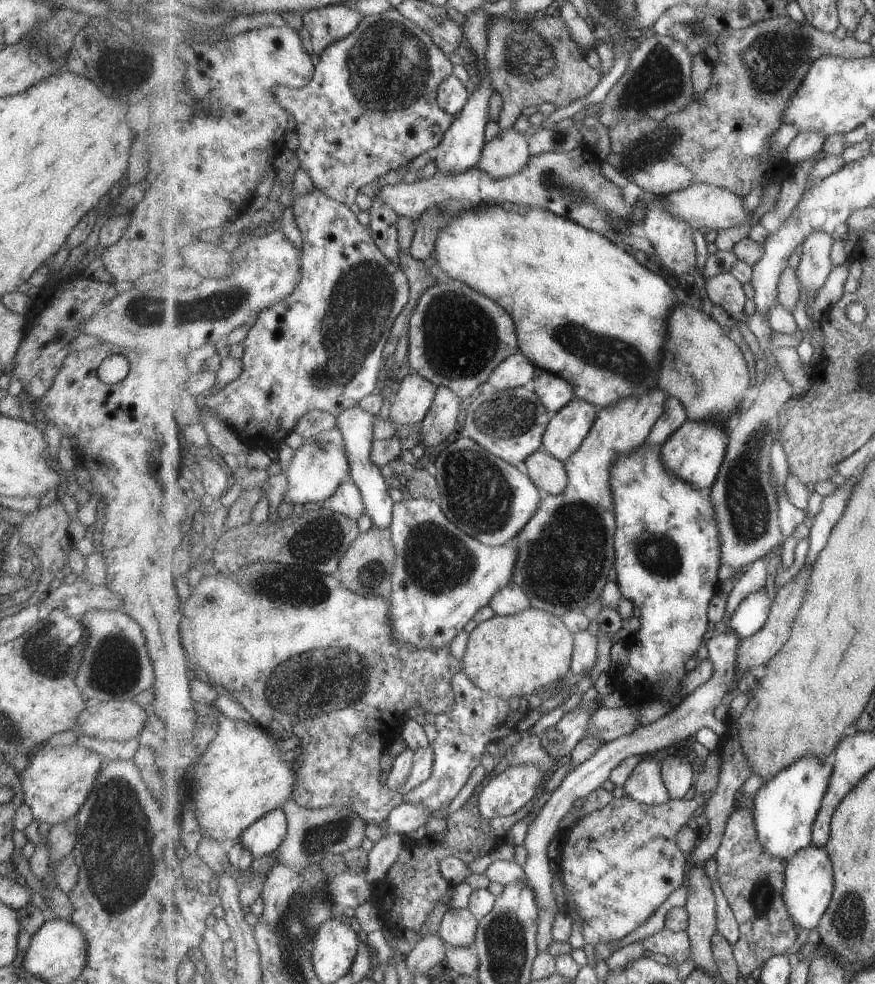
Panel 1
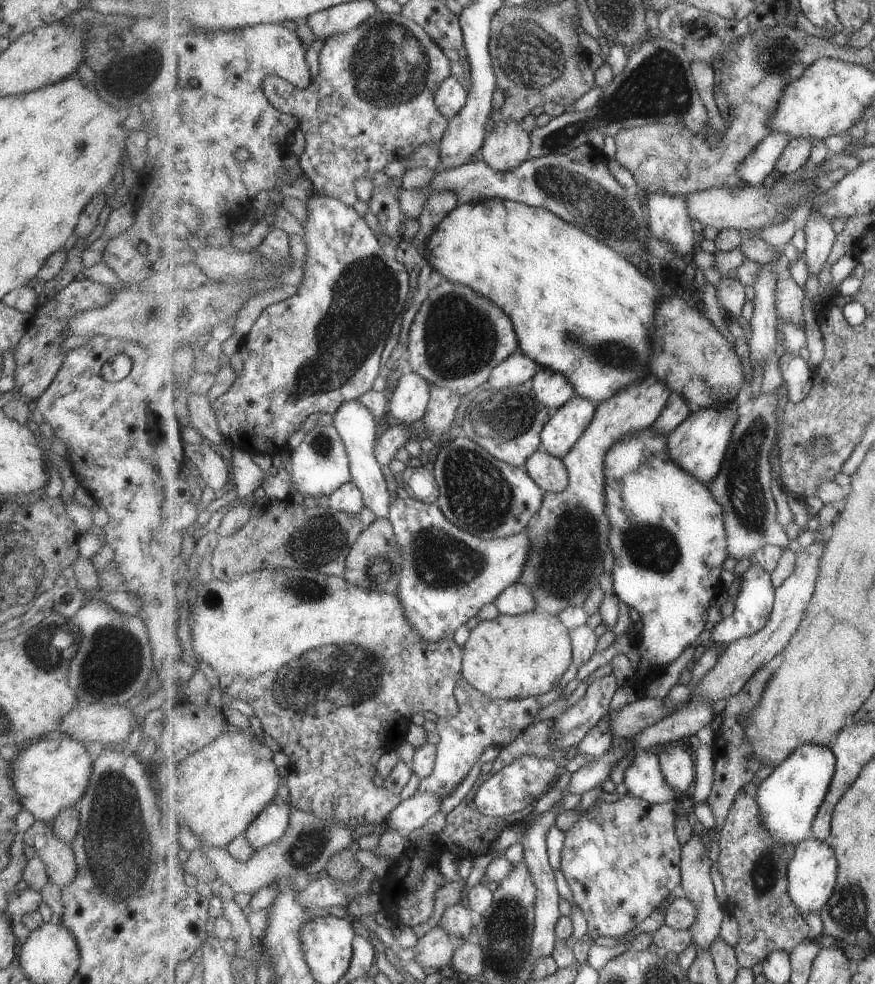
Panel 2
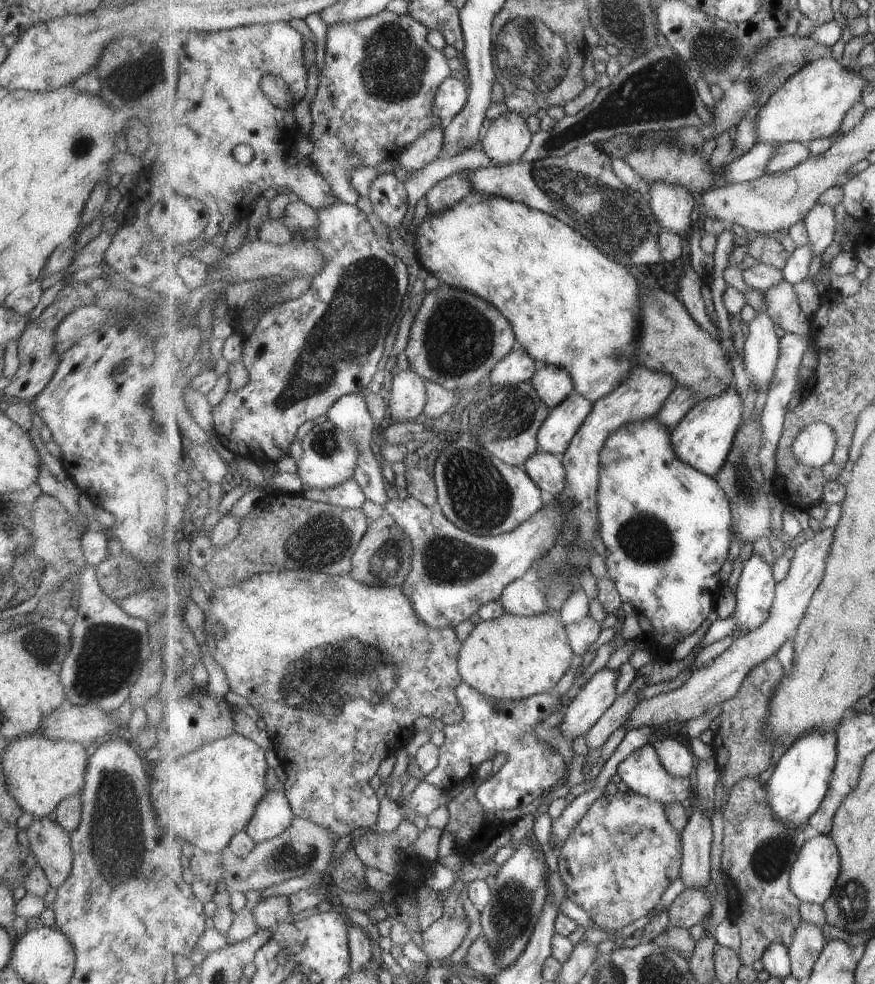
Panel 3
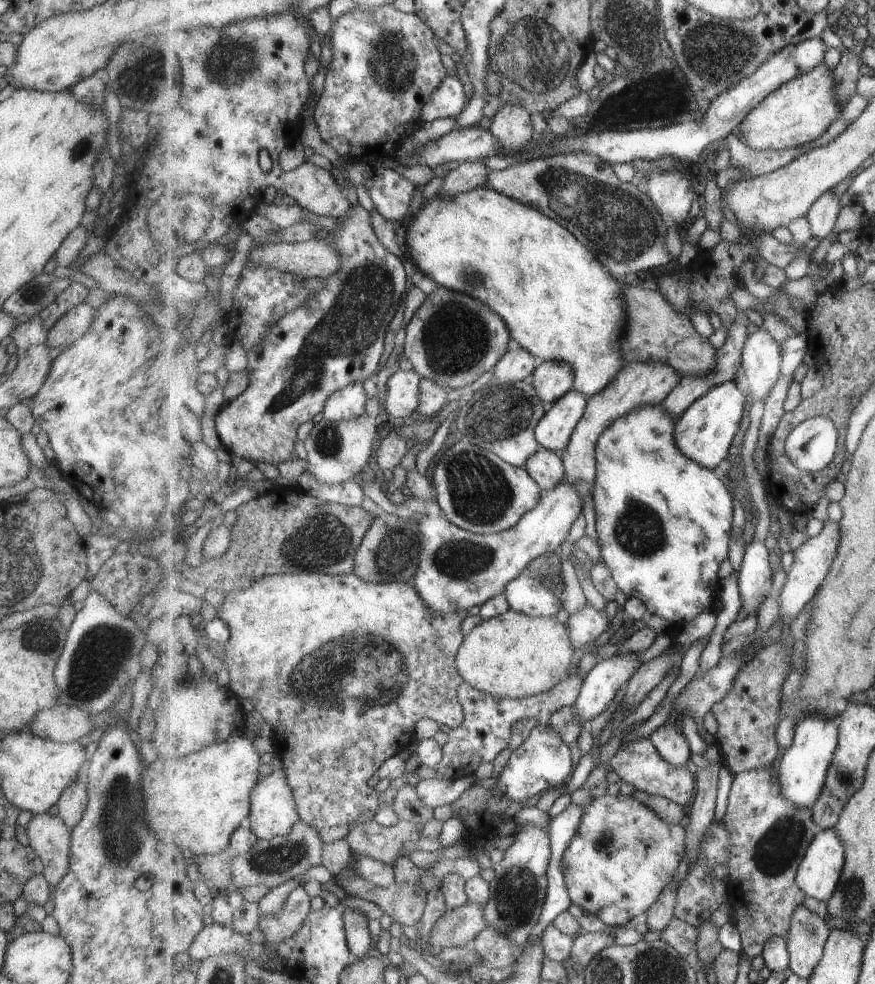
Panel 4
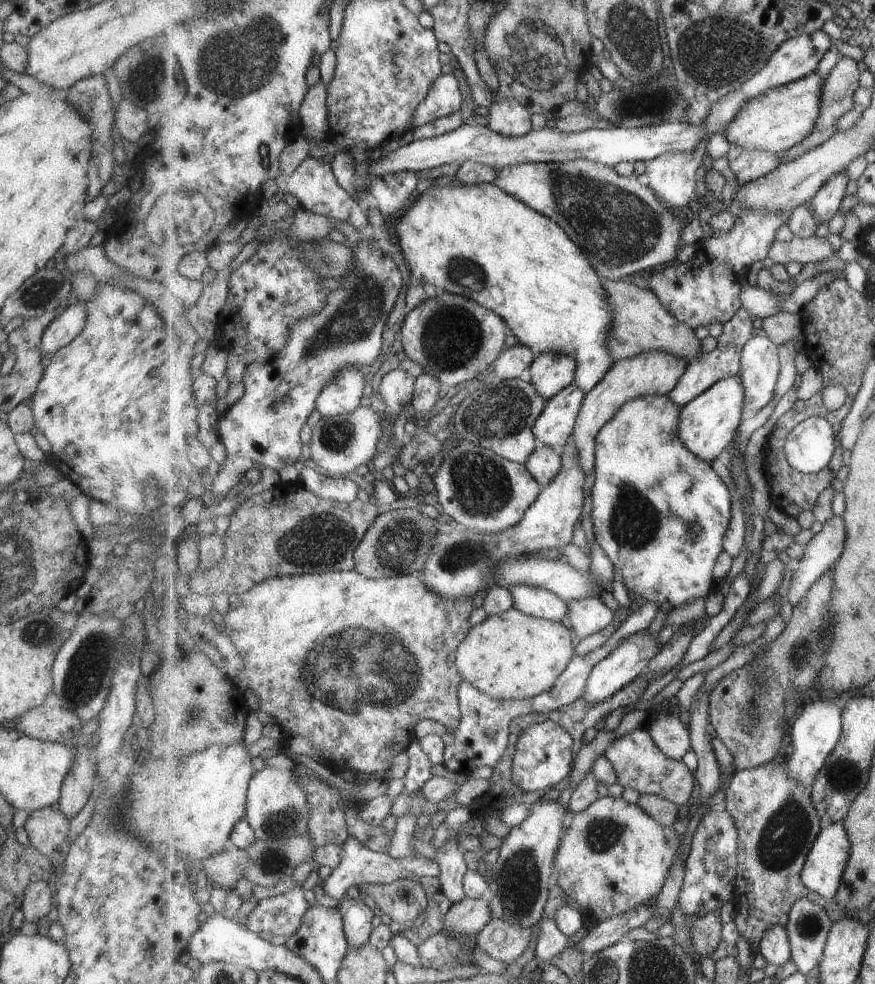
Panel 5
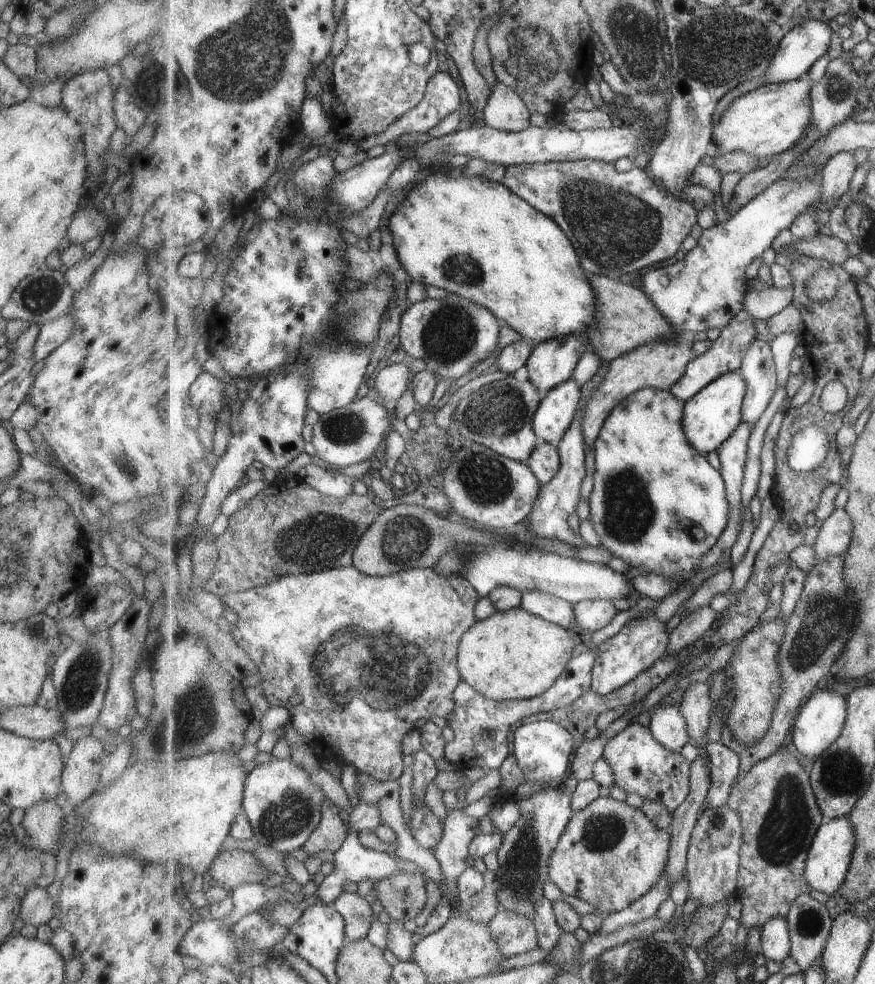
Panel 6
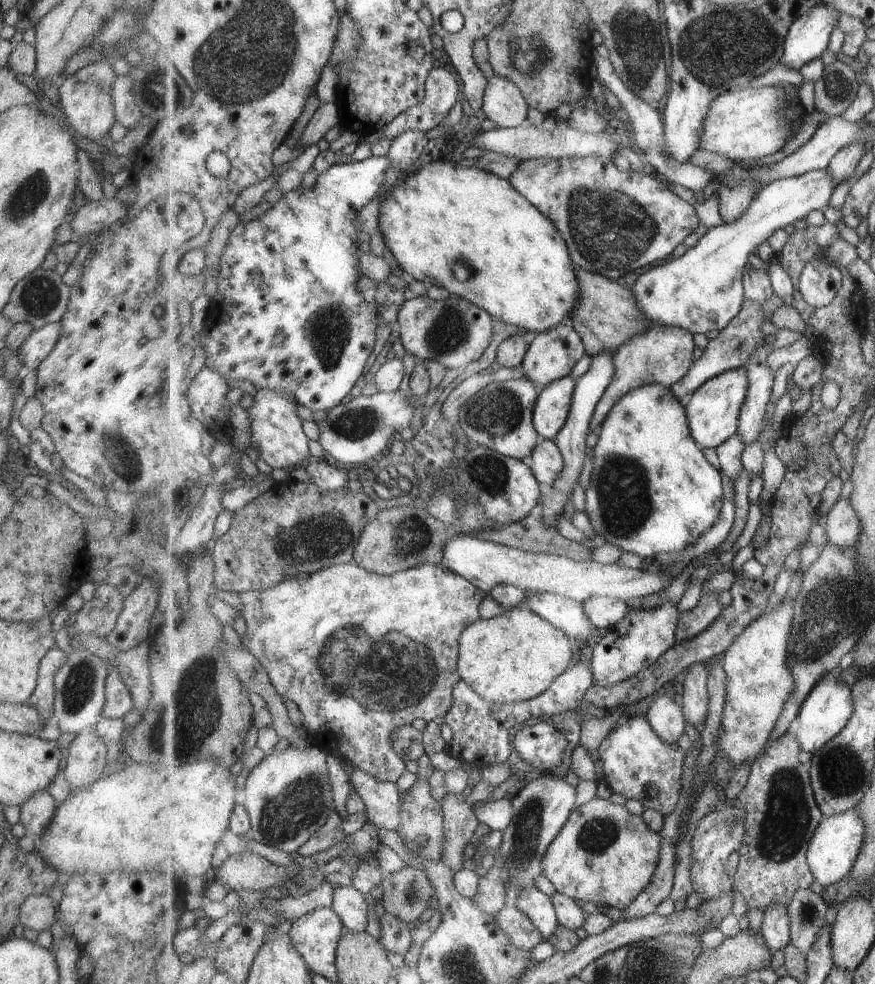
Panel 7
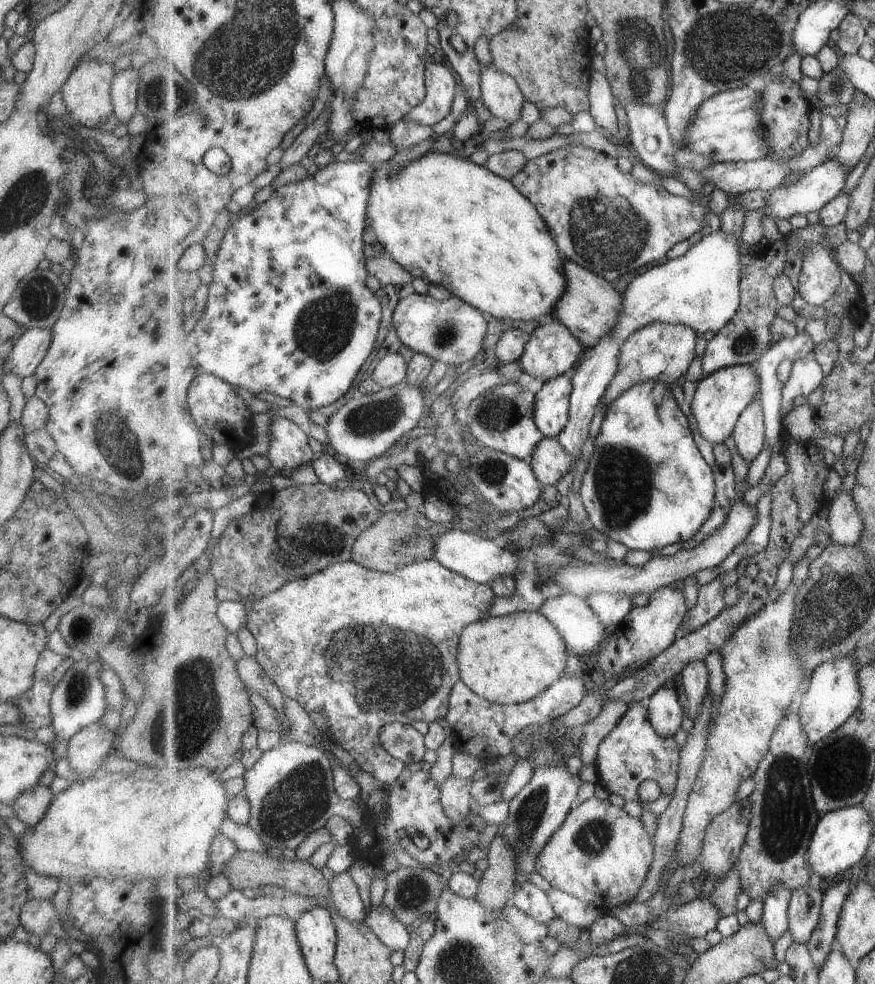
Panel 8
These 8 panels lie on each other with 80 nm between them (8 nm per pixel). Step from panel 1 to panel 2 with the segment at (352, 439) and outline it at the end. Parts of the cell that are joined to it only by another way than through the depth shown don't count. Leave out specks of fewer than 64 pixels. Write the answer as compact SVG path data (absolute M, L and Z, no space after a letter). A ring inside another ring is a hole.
M353 400L343 405L343 408L334 416L334 426L339 430L344 439L352 468L352 481L361 488L365 500L365 505L375 514L377 519L389 518L391 506L395 498L391 498L383 466L376 457L377 424L378 420L360 400Z

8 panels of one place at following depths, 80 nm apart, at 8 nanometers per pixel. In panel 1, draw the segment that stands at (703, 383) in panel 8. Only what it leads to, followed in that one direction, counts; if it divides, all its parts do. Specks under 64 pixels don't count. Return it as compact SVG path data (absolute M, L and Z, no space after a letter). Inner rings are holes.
M688 419L661 448L661 462L669 472L677 474L681 480L689 482L697 490L707 493L717 482L729 440L729 435L725 434L725 430L719 424L707 420L697 422L695 419Z

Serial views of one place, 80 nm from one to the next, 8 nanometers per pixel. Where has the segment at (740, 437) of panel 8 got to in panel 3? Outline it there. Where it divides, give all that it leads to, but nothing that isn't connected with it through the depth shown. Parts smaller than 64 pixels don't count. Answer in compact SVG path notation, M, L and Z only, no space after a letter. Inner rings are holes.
M763 301L766 310L759 310L750 322L749 335L744 344L744 368L756 389L767 389L771 384L777 360L779 360L779 341L777 324L769 315L769 306Z

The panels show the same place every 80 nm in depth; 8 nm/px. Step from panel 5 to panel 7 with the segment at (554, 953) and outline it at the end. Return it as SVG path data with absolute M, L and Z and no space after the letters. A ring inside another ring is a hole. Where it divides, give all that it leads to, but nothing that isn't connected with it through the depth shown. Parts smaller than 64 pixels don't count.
M525 888L521 891L521 896L515 901L515 906L529 916L543 934L545 941L549 941L551 934L560 925L552 898L537 888Z

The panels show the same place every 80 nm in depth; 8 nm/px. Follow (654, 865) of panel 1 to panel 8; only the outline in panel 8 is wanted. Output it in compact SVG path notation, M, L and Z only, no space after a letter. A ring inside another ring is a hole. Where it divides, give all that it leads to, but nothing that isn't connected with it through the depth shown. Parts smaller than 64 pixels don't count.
M593 797L569 811L565 822L539 851L536 870L551 886L607 911L637 900L655 858L654 838L645 830L641 818L631 818L623 807L618 808L607 800Z

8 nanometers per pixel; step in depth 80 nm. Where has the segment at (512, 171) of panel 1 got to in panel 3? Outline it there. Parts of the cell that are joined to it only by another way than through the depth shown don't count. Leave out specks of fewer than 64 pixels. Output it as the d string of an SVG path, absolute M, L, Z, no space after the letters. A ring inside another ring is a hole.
M506 112L495 119L483 135L481 148L500 165L521 161L532 144L533 133L527 119L515 112Z

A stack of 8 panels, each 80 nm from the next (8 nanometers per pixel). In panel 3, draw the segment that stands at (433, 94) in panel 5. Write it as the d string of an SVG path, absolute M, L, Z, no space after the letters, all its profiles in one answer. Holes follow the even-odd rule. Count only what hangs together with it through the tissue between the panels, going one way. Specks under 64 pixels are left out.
M453 76L447 78L437 90L435 114L447 121L453 121L467 106L469 94L467 86L461 80Z

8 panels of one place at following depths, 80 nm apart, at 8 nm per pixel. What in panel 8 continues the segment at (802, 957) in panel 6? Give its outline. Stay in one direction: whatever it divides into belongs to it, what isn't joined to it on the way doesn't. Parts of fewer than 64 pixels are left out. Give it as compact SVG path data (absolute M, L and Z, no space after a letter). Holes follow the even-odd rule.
M807 883L792 892L789 907L790 931L794 940L800 943L810 941L814 928L817 928L824 901L824 892Z

